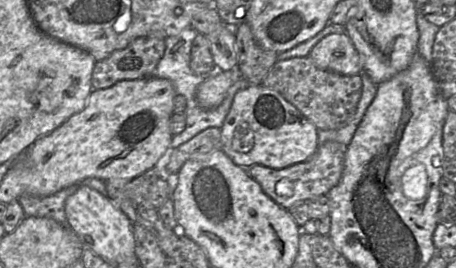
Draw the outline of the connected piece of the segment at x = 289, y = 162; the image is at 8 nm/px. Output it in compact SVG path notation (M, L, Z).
M247 85L235 94L221 134L221 150L245 169L256 164L283 169L308 160L319 147L314 124L279 92L263 85Z

